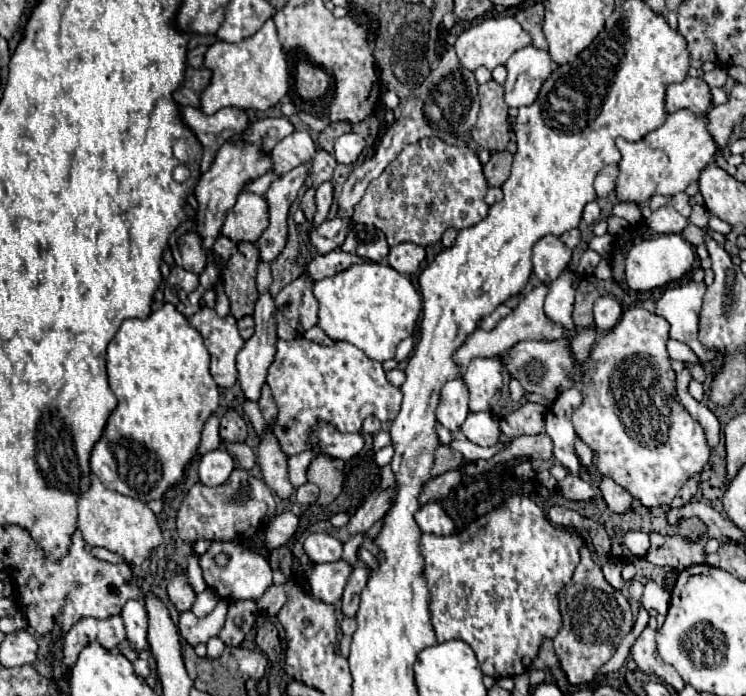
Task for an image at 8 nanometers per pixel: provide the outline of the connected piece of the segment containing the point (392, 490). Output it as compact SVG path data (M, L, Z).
M383 466L381 472L381 484L379 488L365 500L365 504L351 516L349 524L341 526L341 528L333 528L329 526L329 534L335 536L341 542L347 542L353 534L361 534L367 532L377 520L381 520L389 508L393 506L393 498L397 496L397 480L393 478L393 470L391 466Z

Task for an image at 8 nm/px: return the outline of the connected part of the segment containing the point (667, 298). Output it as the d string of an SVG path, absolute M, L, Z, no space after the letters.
M689 282L685 286L667 288L657 302L655 314L669 322L671 326L669 338L687 344L695 352L699 362L707 366L709 362L715 362L715 354L705 350L703 344L697 340L697 318L699 318L703 294L705 294L703 282L701 284Z

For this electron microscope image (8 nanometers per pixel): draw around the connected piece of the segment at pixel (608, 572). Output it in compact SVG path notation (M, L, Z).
M609 558L605 564L603 564L603 574L605 574L605 580L615 588L615 590L621 590L623 588L623 578L621 578L621 560L617 558Z

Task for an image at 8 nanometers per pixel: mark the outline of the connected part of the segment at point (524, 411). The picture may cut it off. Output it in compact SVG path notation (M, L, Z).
M529 402L501 420L501 432L507 436L513 436L513 438L545 434L543 416L545 416L545 410L539 404Z

